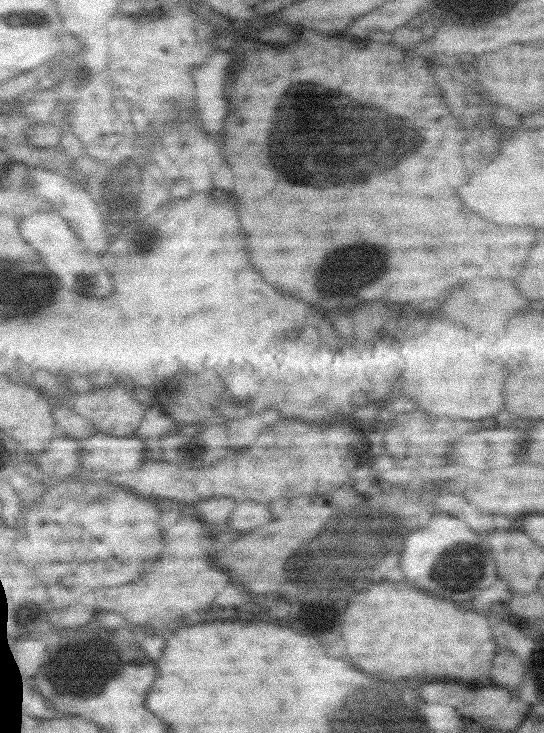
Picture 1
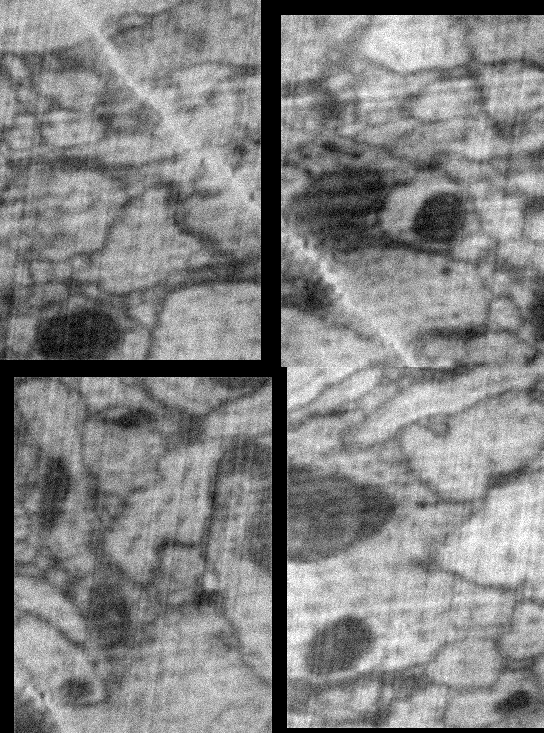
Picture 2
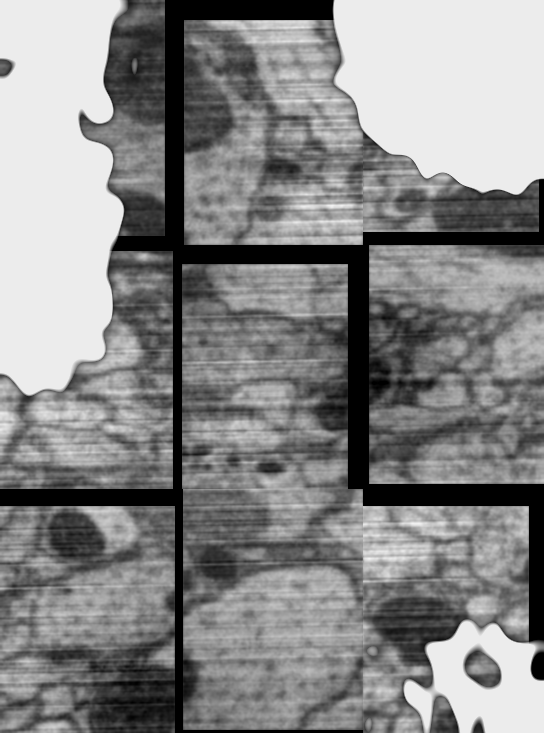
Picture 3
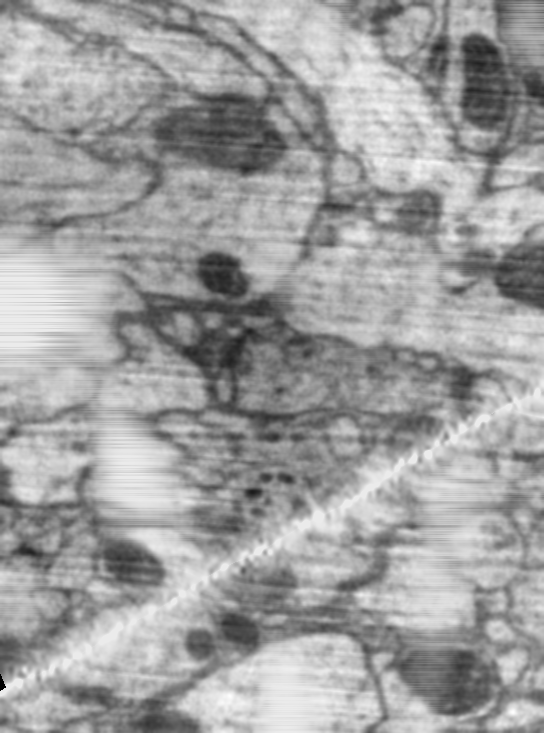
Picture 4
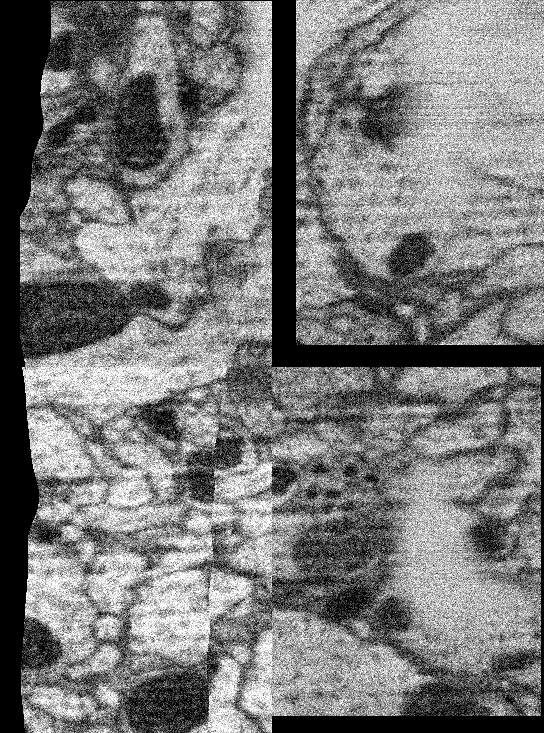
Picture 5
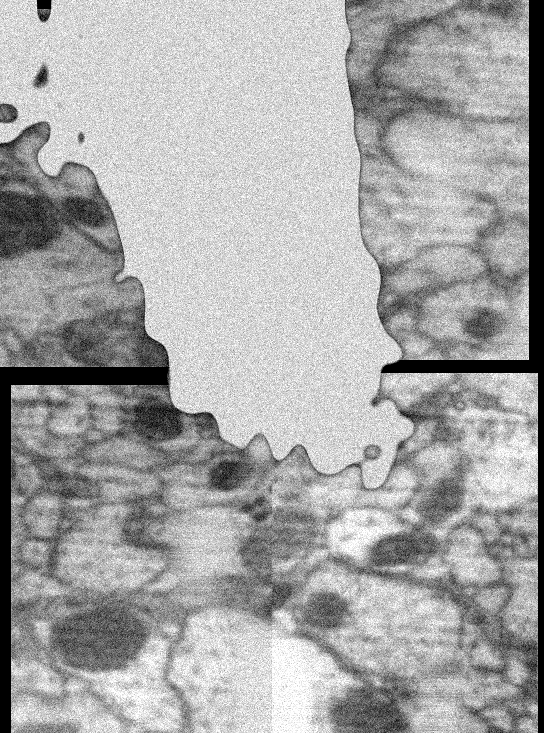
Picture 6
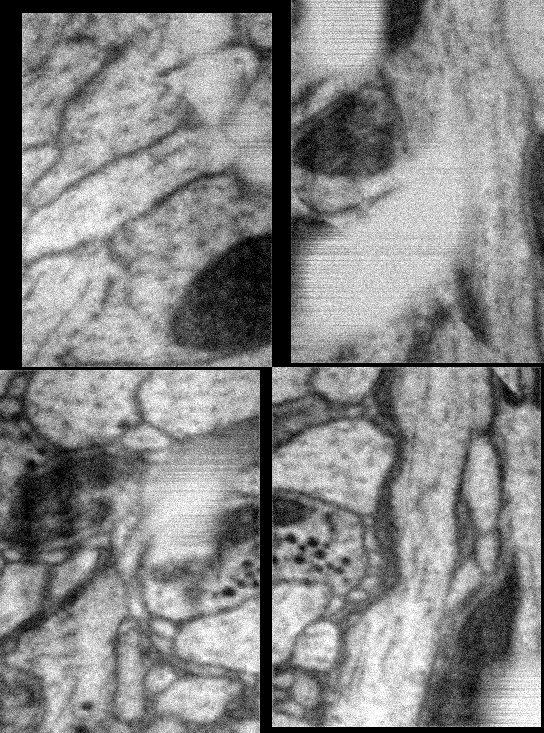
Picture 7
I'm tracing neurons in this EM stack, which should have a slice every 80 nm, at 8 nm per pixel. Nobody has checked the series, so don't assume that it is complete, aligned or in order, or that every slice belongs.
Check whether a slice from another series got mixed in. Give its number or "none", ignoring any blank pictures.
7

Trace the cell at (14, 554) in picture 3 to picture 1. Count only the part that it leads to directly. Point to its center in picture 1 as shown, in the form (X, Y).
(518, 562)

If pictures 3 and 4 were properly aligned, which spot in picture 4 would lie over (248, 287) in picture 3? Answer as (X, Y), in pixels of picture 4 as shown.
(313, 317)

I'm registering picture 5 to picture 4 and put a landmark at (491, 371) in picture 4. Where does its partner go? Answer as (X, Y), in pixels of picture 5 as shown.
(142, 407)

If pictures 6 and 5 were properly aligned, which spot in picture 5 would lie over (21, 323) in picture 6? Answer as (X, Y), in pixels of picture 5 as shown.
(86, 409)

